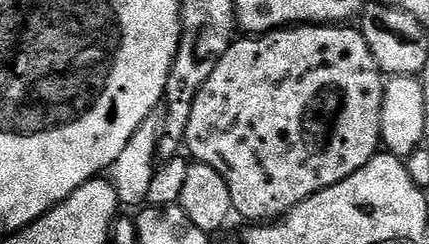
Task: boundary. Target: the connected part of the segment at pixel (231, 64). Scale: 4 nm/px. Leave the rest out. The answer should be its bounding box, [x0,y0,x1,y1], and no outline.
[184,24,384,224]

